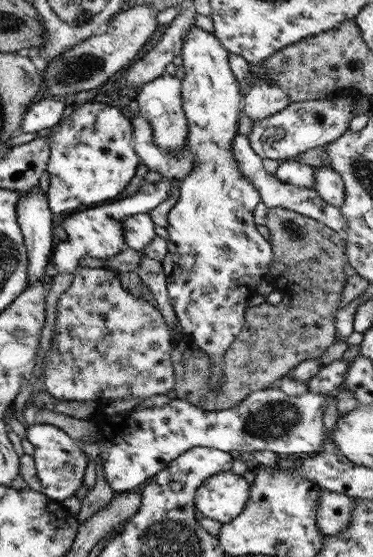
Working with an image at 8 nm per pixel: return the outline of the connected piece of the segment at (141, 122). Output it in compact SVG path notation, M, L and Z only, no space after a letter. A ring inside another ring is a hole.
M134 114L133 116L134 117L132 117L132 120L130 120L133 132L132 144L135 154L138 156L139 163L143 163L144 167L147 167L149 171L157 171L158 173L161 173L162 178L166 180L172 179L181 181L184 177L186 177L186 175L193 170L193 165L195 165L195 155L192 154L192 151L189 148L187 137L186 143L184 143L183 148L179 152L172 150L169 152L163 152L162 150L159 150L158 146L155 146L156 142L153 140L152 131L150 131L150 125L146 123L146 119L143 119L142 115L140 114Z

